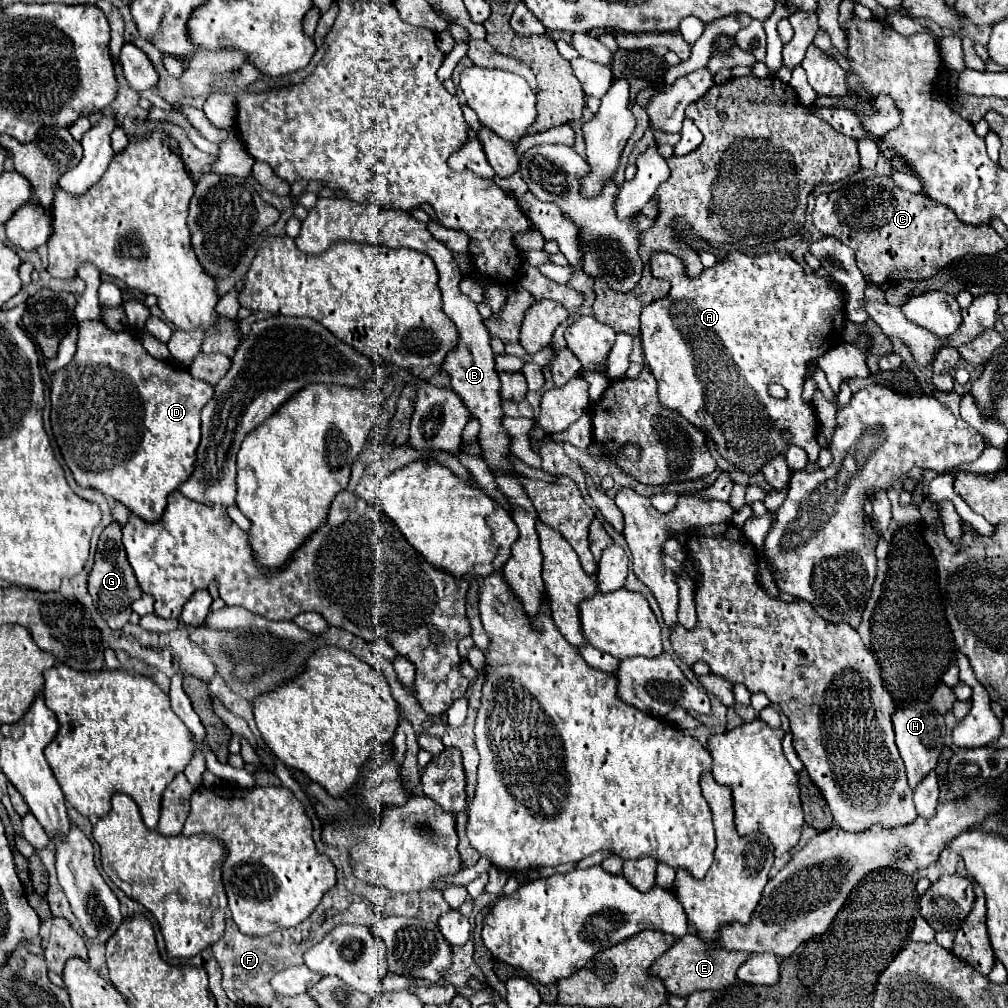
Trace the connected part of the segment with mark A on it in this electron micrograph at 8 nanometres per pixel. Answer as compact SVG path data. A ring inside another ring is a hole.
M663 250L653 252L650 267L654 277L671 282L669 294L651 302L641 312L643 352L657 380L659 402L709 434L717 452L741 472L755 474L777 454L787 452L789 444L781 438L781 430L789 430L791 444L801 446L809 462L815 464L821 450L817 444L819 420L813 404L803 400L803 382L809 362L837 346L843 334L843 286L835 280L827 282L823 276L807 274L783 250L761 256L729 252L725 258L717 258L713 268L703 268L699 278L685 276L683 262ZM769 382L783 384L787 390L785 400L777 400L767 392Z

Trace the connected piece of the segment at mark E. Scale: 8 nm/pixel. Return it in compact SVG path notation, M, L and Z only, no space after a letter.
M689 932L681 940L673 944L655 964L651 966L651 974L663 980L665 990L669 996L683 996L687 998L695 990L723 990L735 982L737 968L749 958L747 952L727 952L723 948L709 948L697 934Z

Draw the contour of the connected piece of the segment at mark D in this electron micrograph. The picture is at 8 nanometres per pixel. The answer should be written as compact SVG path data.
M103 322L79 324L73 360L51 376L51 428L55 442L81 488L95 488L127 506L145 522L157 522L167 496L189 476L201 440L201 408L211 400L213 388L183 368L167 368L149 356L131 332L111 332Z

